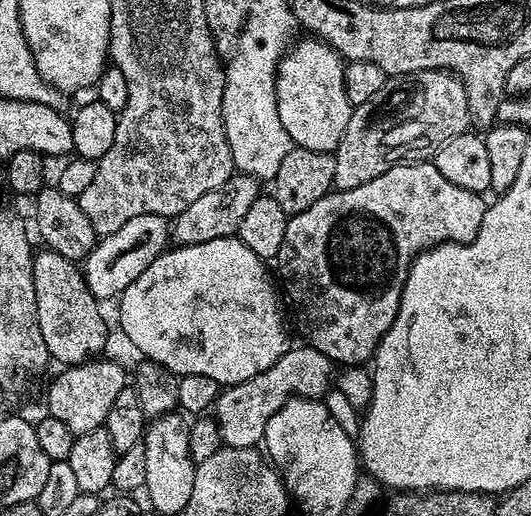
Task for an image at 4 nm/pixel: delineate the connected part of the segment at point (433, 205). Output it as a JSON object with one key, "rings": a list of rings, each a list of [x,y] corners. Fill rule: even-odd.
{"rings":[[[406,161],[398,163],[397,166],[387,169],[375,181],[367,181],[367,185],[359,185],[355,189],[338,191],[336,189],[329,192],[311,209],[307,209],[298,215],[289,216],[287,233],[283,233],[283,245],[279,249],[275,260],[277,271],[281,274],[280,286],[283,288],[283,295],[289,298],[289,303],[293,306],[293,315],[297,318],[297,323],[301,326],[301,331],[305,334],[304,342],[310,347],[319,349],[328,359],[332,359],[337,365],[365,365],[372,360],[373,354],[376,353],[377,347],[381,343],[382,337],[391,329],[395,321],[395,313],[399,313],[399,301],[403,297],[403,285],[407,281],[409,266],[413,260],[423,251],[428,251],[430,247],[438,247],[441,243],[469,243],[479,233],[479,225],[483,225],[483,217],[487,203],[484,198],[467,189],[459,189],[459,185],[447,181],[443,173],[432,161]]]}

